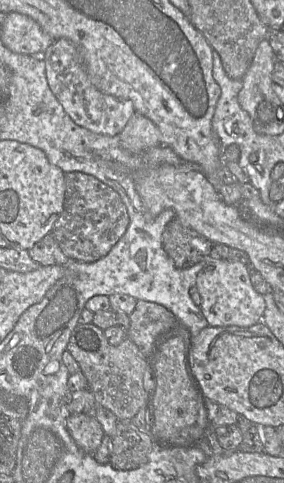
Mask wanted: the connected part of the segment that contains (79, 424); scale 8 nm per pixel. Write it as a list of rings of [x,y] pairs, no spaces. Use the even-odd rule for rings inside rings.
[[[69,414],[65,424],[78,447],[89,454],[96,452],[105,433],[94,414]]]

